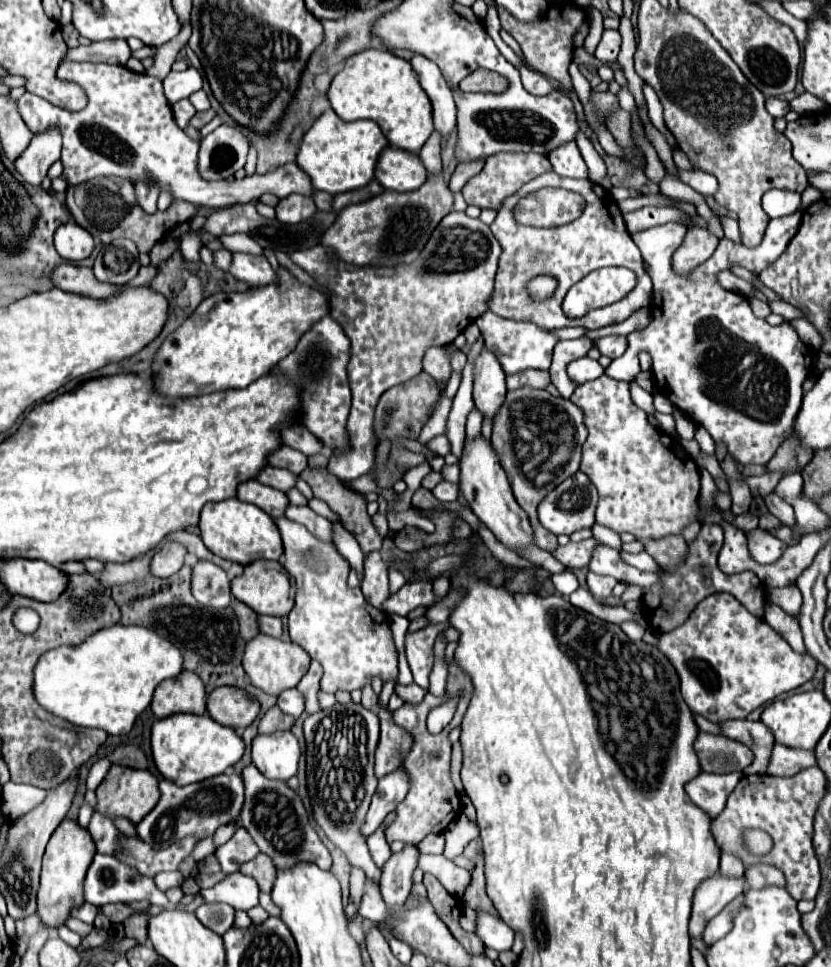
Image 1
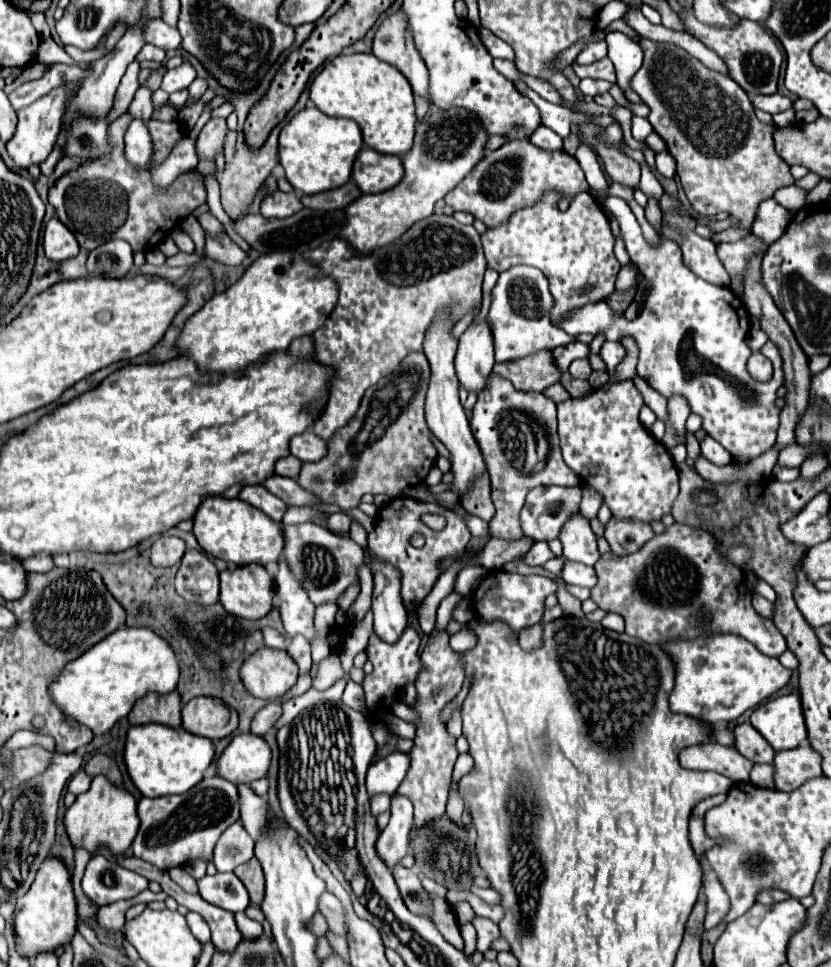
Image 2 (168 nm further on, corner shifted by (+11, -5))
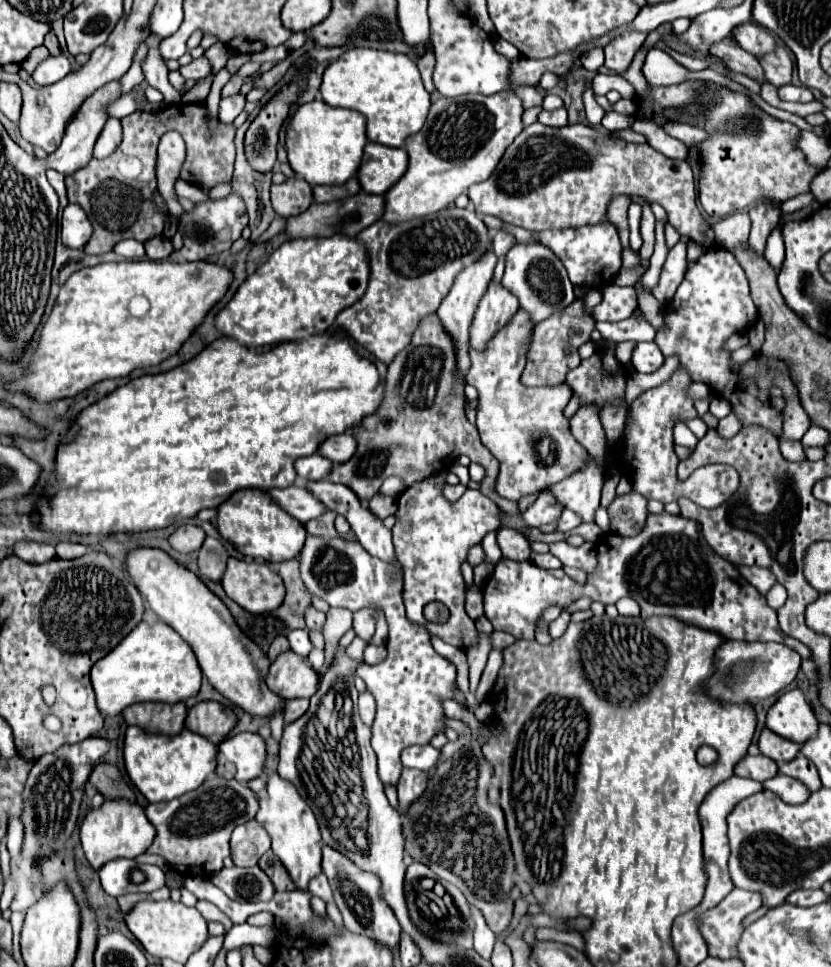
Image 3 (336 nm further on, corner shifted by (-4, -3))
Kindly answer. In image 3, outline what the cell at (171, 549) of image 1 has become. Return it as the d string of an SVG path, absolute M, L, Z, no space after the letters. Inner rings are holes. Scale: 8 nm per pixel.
M184 524L170 536L170 544L174 550L188 554L188 552L196 552L202 546L204 538L206 538L206 534L200 526Z

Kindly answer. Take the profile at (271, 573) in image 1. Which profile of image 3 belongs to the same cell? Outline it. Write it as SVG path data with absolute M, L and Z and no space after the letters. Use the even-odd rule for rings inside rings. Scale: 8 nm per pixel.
M228 558L222 588L236 604L252 614L268 612L284 600L284 584L276 572L266 564L244 562L238 558Z

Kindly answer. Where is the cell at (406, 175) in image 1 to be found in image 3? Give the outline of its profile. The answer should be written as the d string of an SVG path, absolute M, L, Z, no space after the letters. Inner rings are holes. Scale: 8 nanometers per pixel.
M368 142L358 168L358 182L368 194L386 194L406 172L408 154L402 148Z

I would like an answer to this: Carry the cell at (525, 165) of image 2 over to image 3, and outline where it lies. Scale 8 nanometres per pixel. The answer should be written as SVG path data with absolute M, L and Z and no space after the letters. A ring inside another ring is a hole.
M538 120L522 130L522 134L512 142L512 146L502 156L498 168L492 176L468 190L468 196L478 214L492 214L506 224L522 226L528 230L548 230L548 228L572 228L572 226L594 226L608 224L608 206L616 196L642 198L658 202L667 213L667 221L681 236L688 236L702 246L712 246L706 242L704 232L708 222L702 218L696 206L696 184L688 162L670 160L656 152L648 144L630 144L616 140L612 136L600 134L588 124L568 124L564 128L544 126Z

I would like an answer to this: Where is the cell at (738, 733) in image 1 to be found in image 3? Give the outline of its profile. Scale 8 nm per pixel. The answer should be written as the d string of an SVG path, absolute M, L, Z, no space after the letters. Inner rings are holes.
M764 728L760 734L760 740L758 740L758 748L764 756L772 758L774 762L788 762L788 760L794 760L798 756L802 746L792 742L792 740L782 738L782 736L776 736L774 732Z

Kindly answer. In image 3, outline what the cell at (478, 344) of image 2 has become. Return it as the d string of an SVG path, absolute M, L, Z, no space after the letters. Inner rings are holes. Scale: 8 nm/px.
M492 280L474 312L470 328L470 344L476 350L482 350L488 338L492 338L496 330L506 326L506 322L510 322L516 310L518 310L516 296L510 290L506 290L502 282Z

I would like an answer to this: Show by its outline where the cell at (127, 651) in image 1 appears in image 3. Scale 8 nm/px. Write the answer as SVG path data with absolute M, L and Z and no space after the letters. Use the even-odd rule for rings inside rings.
M140 622L108 656L92 668L92 686L96 692L98 710L104 716L122 714L124 708L136 702L166 702L176 704L196 696L202 684L202 670L188 642L166 622Z

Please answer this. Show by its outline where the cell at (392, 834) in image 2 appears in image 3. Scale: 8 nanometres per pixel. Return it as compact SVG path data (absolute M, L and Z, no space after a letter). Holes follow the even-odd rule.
M404 768L398 780L398 800L400 800L400 810L406 810L412 800L416 800L428 782L428 774L424 770L414 770L414 768Z

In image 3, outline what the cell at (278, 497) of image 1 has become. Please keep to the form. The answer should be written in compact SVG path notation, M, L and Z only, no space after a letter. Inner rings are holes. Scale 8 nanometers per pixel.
M290 486L290 488L282 488L282 490L270 490L272 498L296 520L300 520L302 524L318 518L326 512L326 506L312 496L312 492L308 492L306 488L298 488L298 486Z

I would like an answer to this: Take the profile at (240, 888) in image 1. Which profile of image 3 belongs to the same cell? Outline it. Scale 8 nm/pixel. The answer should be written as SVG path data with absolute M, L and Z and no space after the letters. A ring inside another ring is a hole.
M260 866L222 868L210 880L236 902L268 902L276 894L272 880Z

